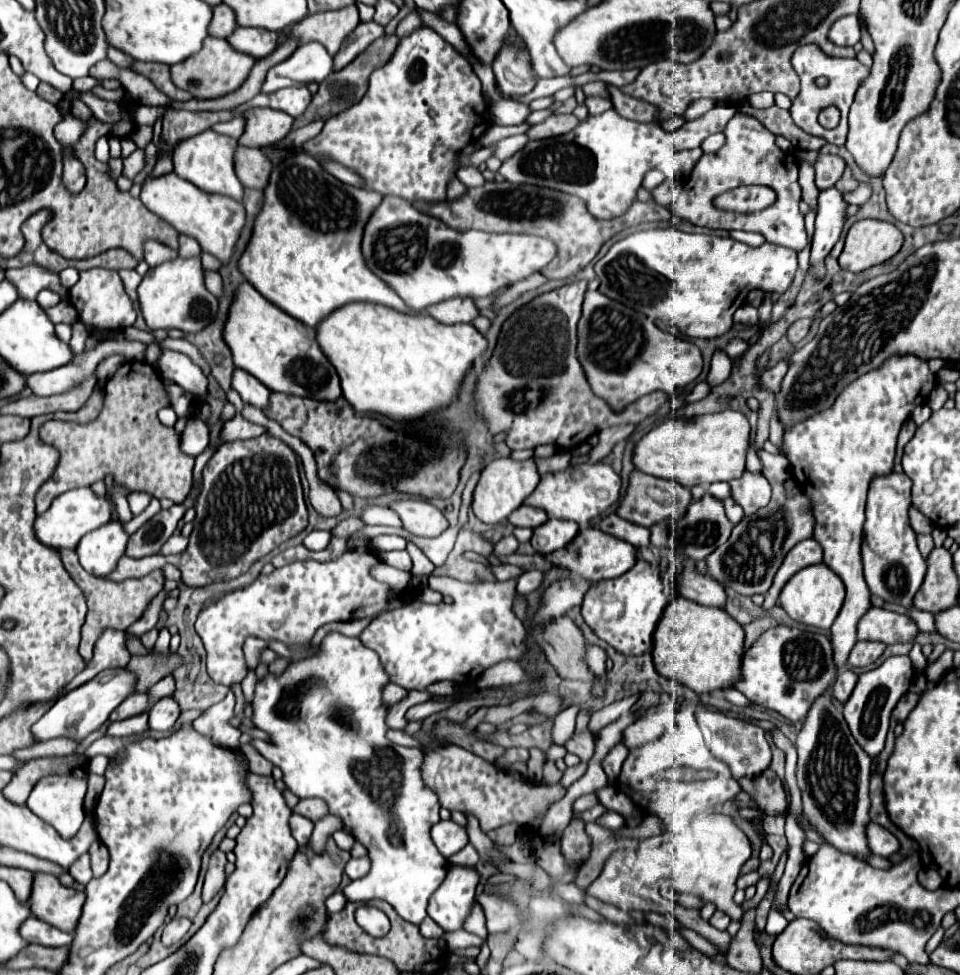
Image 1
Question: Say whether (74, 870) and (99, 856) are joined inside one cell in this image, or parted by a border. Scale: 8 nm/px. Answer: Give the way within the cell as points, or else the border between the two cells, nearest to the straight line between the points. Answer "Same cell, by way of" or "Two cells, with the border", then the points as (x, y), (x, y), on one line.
Two cells, with the border (88, 852), (90, 855), (90, 866), (93, 872), (93, 878)

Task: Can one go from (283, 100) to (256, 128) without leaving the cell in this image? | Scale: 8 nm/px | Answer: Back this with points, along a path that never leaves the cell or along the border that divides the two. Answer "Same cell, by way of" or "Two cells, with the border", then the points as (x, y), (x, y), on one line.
Two cells, with the border (242, 115), (251, 107), (262, 107), (284, 111), (294, 118)

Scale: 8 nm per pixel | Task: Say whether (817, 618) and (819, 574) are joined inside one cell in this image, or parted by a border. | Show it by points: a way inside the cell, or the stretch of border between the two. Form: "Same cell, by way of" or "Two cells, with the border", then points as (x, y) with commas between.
Same cell, by way of (810, 601), (818, 589)

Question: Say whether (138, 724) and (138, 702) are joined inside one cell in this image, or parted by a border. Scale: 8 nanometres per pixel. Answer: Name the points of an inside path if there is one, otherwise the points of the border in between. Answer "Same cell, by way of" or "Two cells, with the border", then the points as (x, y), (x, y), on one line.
Two cells, with the border (112, 722), (124, 721), (125, 719), (136, 717), (141, 713), (148, 713)

